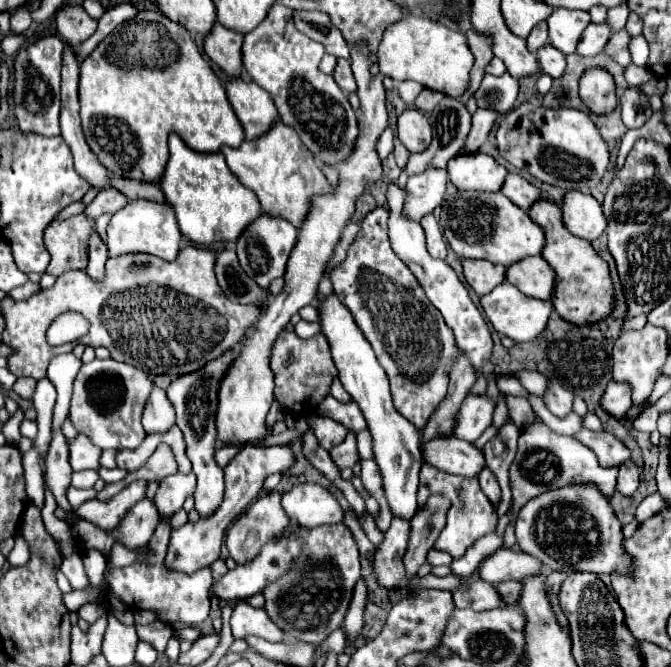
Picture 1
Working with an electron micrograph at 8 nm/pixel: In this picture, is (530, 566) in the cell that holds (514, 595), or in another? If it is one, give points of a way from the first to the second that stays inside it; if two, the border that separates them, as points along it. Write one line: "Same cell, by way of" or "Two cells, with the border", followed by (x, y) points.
Two cells, with the border (496, 586), (500, 583), (503, 583), (504, 581), (509, 580), (523, 582)

